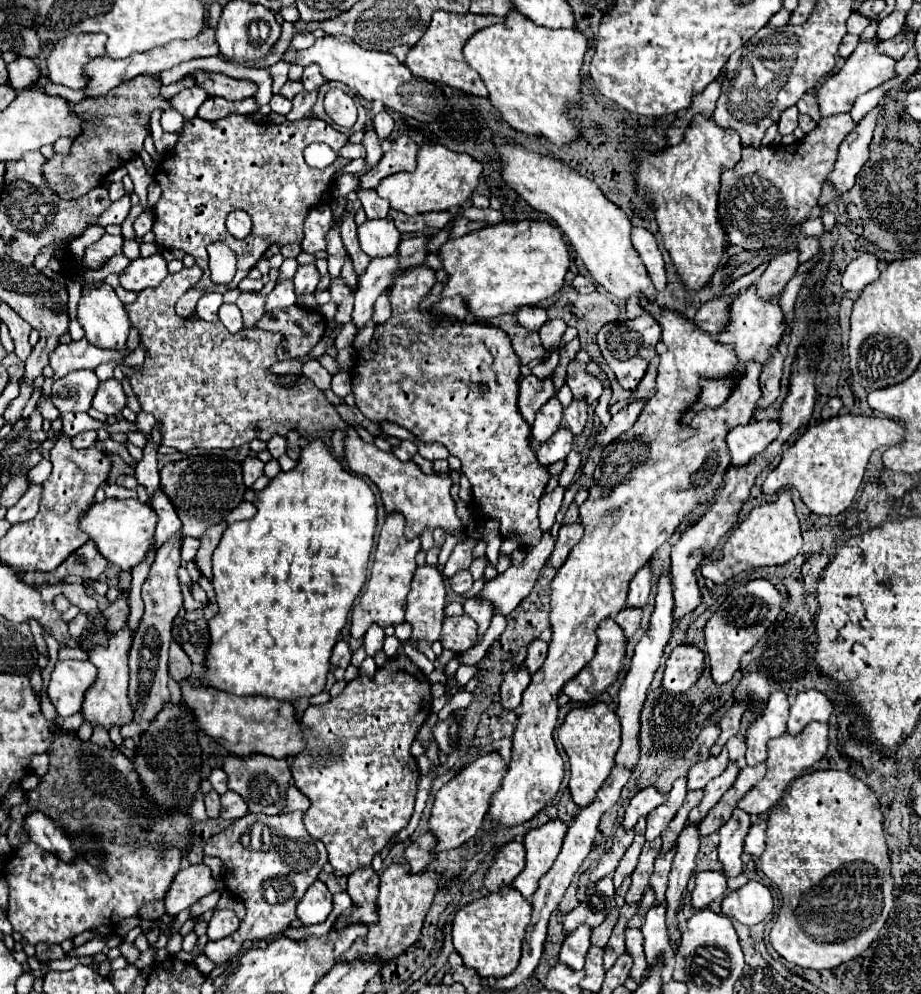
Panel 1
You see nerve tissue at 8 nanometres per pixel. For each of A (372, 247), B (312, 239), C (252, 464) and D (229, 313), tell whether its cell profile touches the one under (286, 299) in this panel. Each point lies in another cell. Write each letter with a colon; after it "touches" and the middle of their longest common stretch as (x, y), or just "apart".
A: apart
B: apart
C: apart
D: apart

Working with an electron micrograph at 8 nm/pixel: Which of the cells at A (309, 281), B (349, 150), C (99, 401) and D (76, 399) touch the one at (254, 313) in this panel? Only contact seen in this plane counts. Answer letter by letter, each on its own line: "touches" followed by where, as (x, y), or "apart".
A: apart
B: apart
C: apart
D: apart

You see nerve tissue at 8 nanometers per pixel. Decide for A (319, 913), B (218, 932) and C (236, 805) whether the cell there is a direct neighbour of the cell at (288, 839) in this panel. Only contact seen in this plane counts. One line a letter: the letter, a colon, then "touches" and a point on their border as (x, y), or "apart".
A: touches (302, 898)
B: touches (228, 935)
C: touches (240, 817)

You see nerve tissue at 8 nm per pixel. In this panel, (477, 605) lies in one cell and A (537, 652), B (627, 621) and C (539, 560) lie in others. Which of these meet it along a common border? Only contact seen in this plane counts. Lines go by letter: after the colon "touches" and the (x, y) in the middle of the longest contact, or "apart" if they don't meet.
A: apart
B: apart
C: touches (487, 601)

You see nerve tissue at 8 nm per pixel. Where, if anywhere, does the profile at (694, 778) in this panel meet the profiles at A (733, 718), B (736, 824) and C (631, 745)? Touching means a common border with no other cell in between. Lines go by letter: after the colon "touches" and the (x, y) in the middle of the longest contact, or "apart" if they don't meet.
A: touches (718, 753)
B: apart
C: apart

